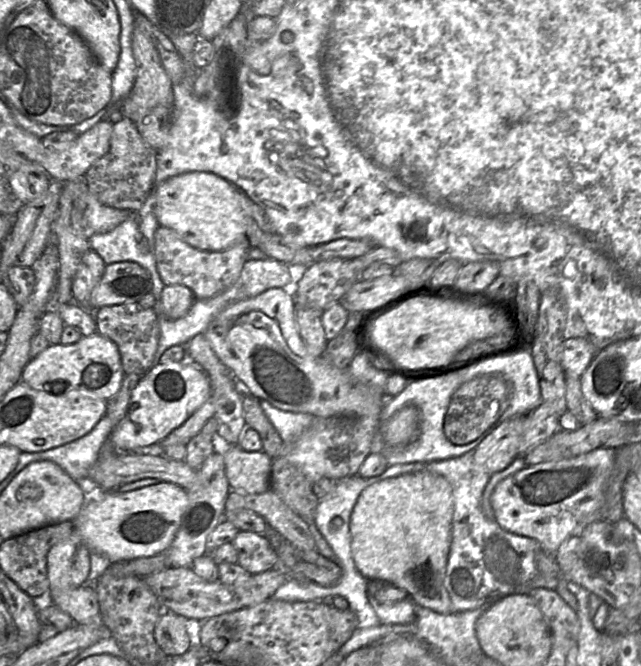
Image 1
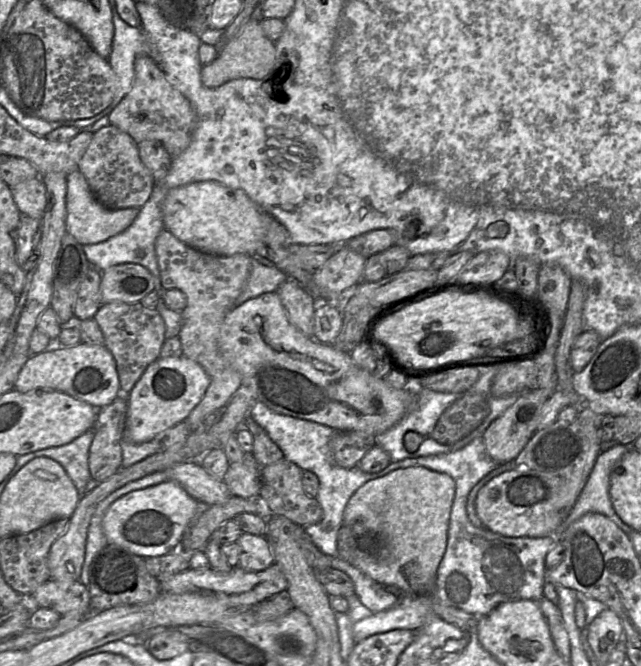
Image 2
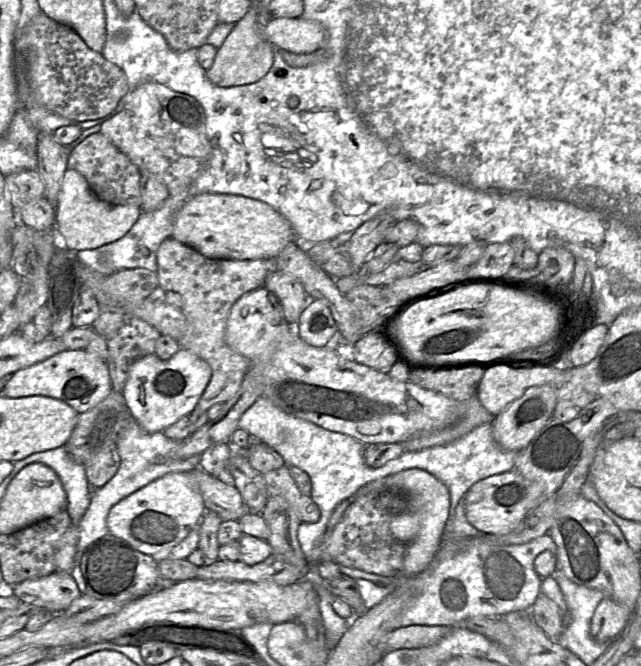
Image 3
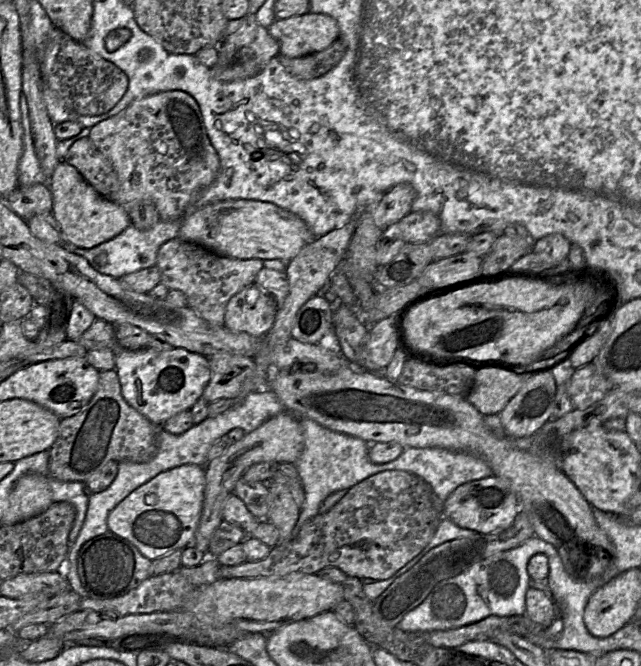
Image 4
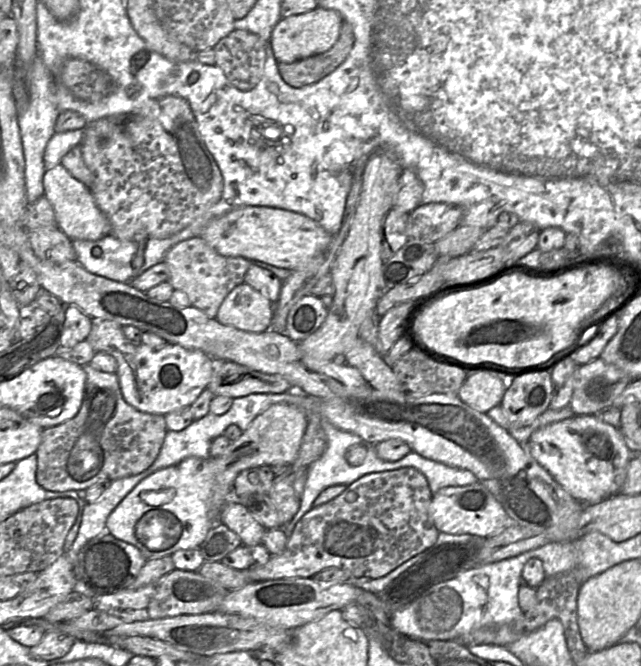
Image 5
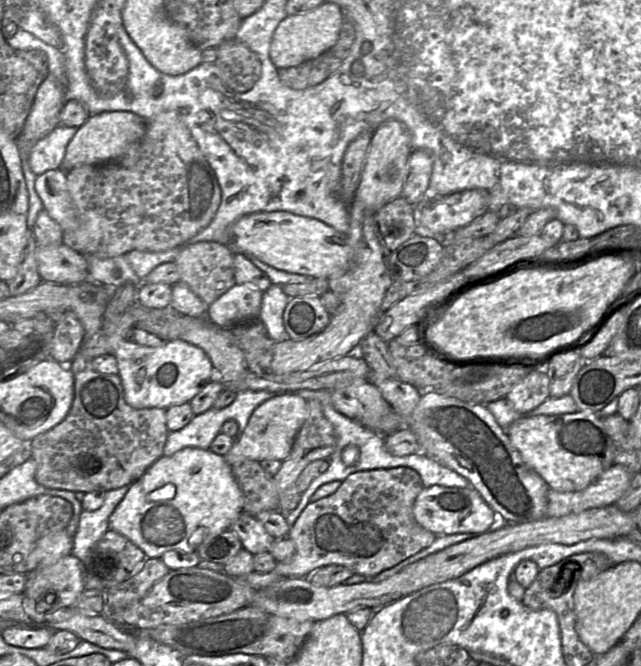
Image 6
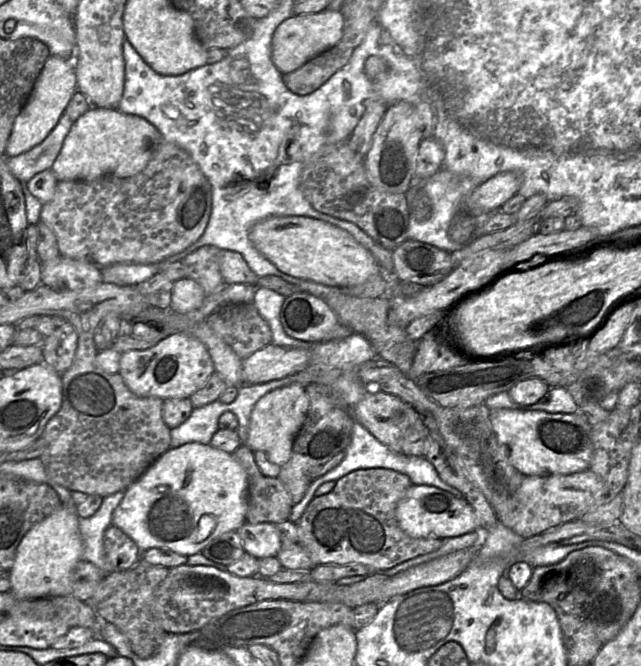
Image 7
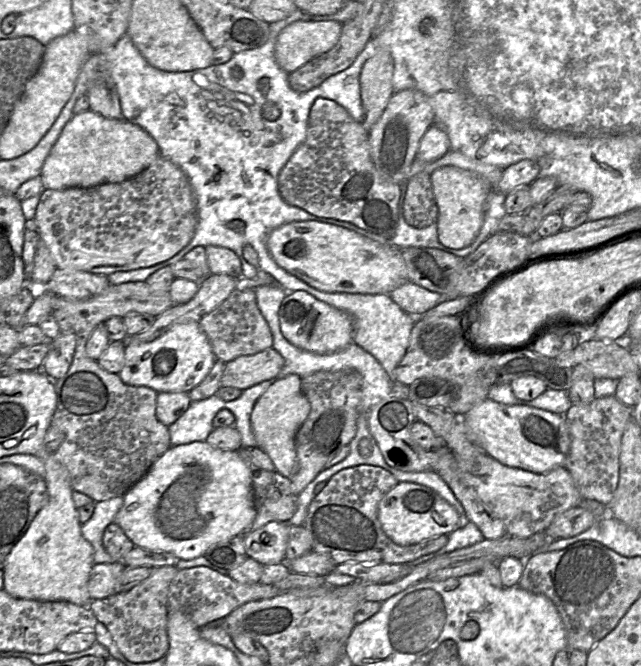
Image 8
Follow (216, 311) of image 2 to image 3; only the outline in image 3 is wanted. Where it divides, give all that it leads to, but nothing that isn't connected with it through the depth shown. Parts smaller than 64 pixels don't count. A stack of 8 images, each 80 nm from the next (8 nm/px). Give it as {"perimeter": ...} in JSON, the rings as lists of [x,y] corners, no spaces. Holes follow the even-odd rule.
{"perimeter":[[[172,236],[160,244],[157,251],[158,286],[167,291],[178,292],[183,297],[182,310],[187,319],[187,331],[180,348],[187,349],[202,358],[211,368],[211,379],[195,409],[206,411],[217,403],[225,403],[238,391],[251,361],[235,352],[225,340],[227,318],[232,305],[246,292],[262,287],[268,274],[262,260],[235,260],[209,258],[196,249]]]}

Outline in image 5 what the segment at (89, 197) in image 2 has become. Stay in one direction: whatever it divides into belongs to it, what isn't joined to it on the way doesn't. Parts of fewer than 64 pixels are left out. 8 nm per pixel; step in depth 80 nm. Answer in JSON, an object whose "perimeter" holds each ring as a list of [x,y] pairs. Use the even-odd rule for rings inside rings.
{"perimeter":[[[61,163],[46,170],[43,175],[43,187],[43,195],[53,207],[58,227],[71,241],[96,241],[110,234],[109,220],[97,207],[89,187],[73,177]]]}

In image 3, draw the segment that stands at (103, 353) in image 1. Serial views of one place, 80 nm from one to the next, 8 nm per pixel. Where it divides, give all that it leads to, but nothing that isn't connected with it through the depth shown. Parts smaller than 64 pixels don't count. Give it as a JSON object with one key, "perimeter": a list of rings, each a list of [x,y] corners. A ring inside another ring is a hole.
{"perimeter":[[[66,349],[41,362],[15,371],[6,380],[1,395],[9,398],[48,396],[65,402],[78,413],[83,413],[101,402],[111,390],[107,362],[86,352],[85,349]]]}

